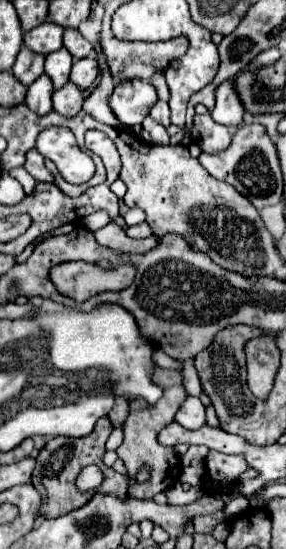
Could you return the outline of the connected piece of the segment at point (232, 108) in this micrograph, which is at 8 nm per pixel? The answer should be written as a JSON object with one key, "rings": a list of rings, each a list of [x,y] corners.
{"rings":[[[233,79],[221,83],[215,91],[215,109],[211,111],[211,117],[217,121],[217,123],[223,123],[225,127],[239,127],[243,123],[243,105],[233,89]]]}

